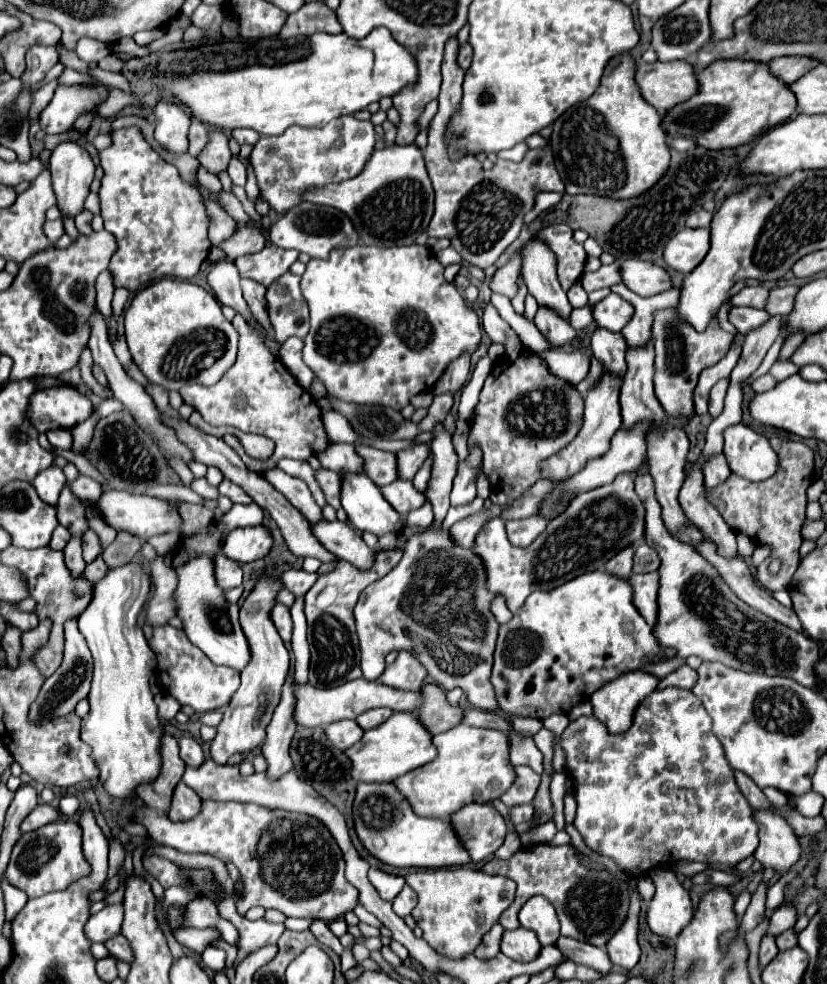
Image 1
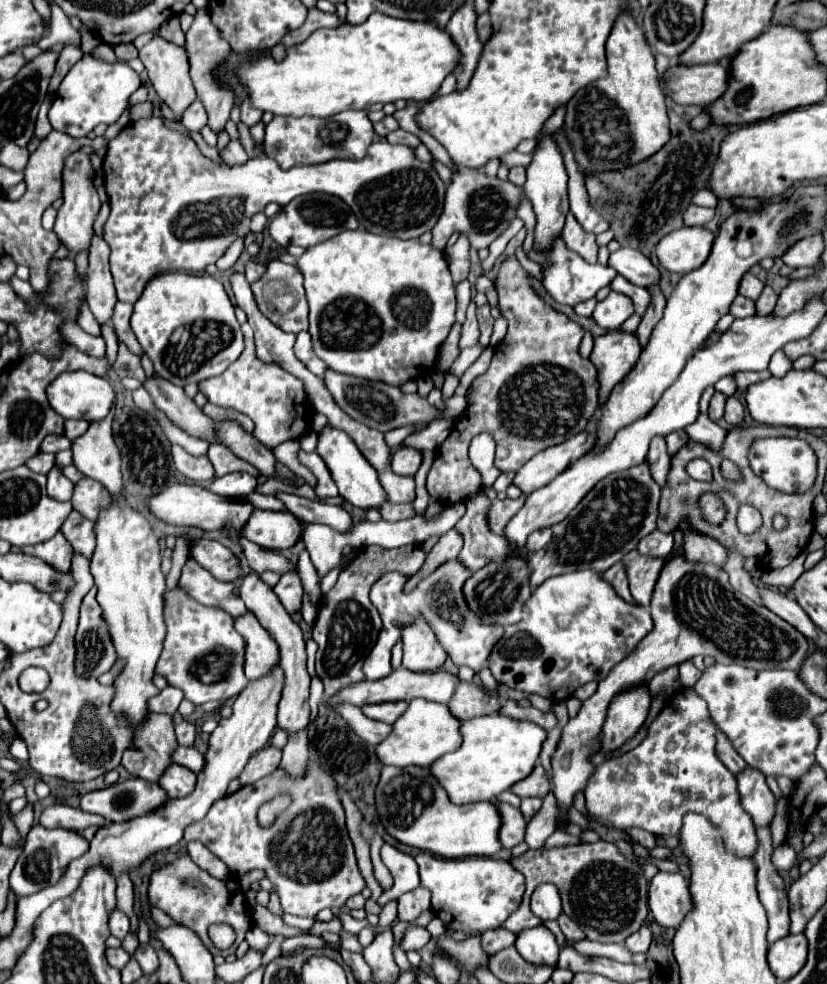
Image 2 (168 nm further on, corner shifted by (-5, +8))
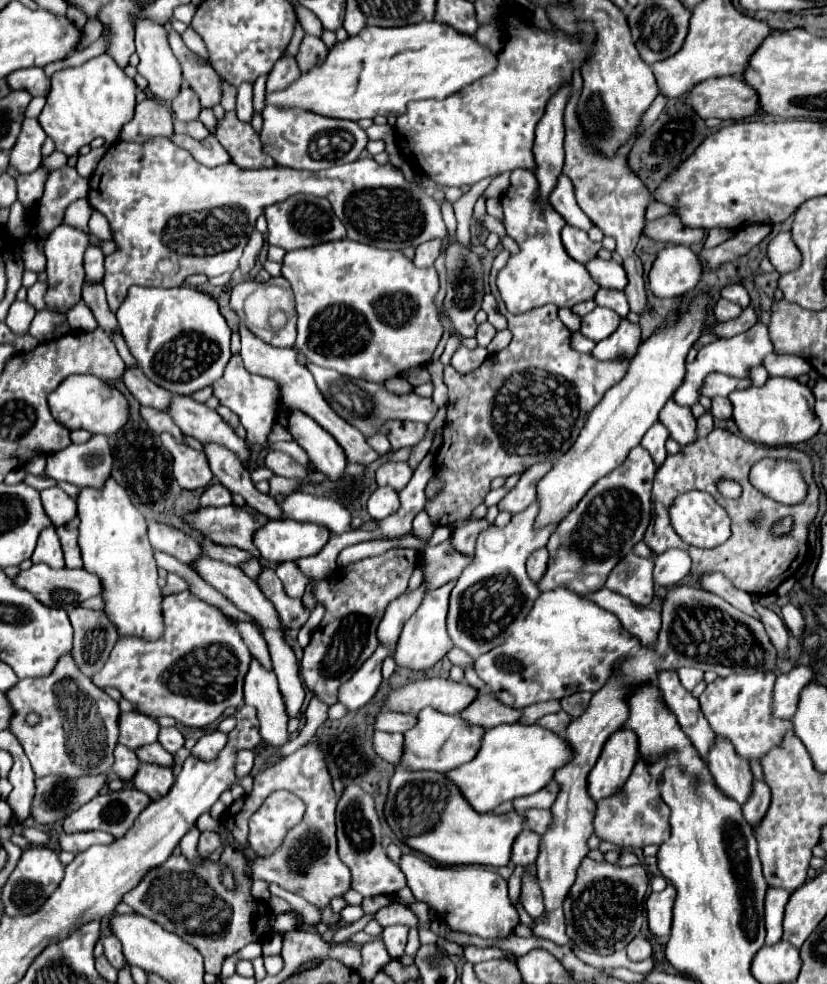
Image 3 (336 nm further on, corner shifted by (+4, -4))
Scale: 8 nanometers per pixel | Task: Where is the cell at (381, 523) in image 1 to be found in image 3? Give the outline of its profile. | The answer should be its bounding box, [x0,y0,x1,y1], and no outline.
[287,410,347,482]

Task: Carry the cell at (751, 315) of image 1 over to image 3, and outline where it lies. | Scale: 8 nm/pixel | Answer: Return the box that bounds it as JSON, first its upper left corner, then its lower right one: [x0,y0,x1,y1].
[713,298,743,322]

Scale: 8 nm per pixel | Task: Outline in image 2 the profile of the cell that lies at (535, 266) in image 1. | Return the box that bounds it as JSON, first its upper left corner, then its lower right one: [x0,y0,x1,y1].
[524,136,568,254]

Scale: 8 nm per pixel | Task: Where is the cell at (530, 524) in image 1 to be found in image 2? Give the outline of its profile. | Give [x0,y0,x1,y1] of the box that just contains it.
[526,528,552,552]

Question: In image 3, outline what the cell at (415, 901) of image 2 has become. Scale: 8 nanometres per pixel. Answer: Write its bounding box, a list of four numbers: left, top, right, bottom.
[383,926,409,960]

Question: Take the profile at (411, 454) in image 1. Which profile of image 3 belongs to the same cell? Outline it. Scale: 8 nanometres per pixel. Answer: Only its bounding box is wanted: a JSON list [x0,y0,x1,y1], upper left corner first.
[375,462,413,492]

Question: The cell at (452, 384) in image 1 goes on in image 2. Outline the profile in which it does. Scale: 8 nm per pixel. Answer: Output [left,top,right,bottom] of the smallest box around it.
[460,302,478,350]

